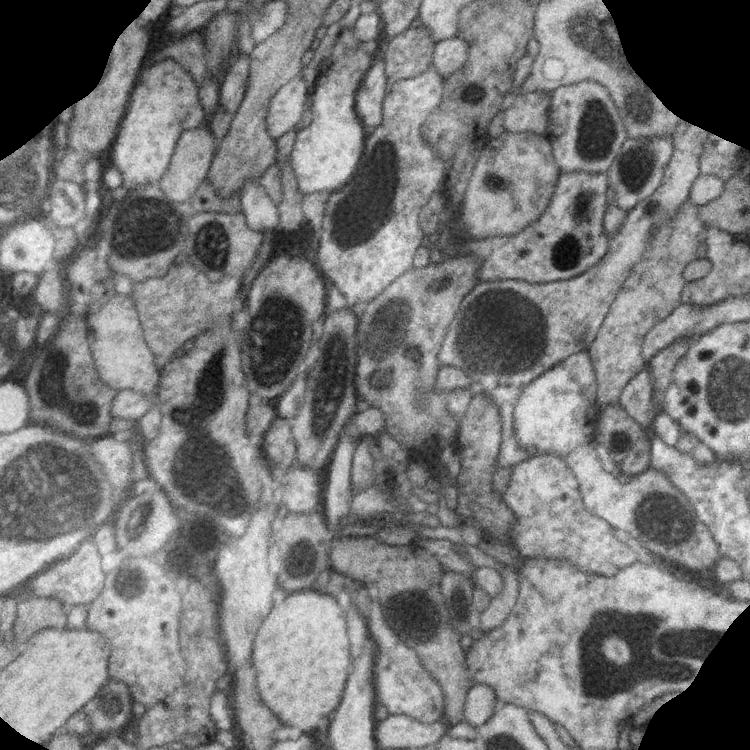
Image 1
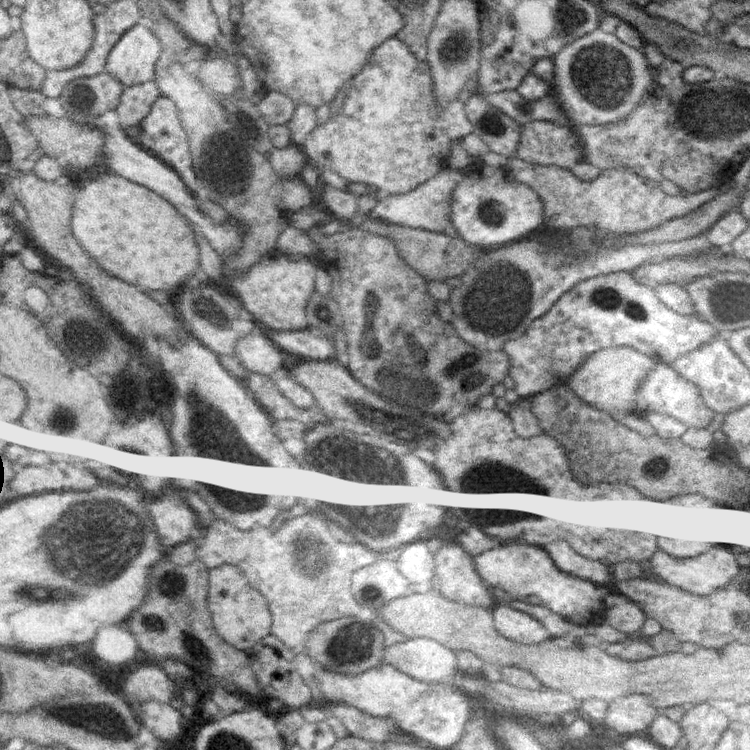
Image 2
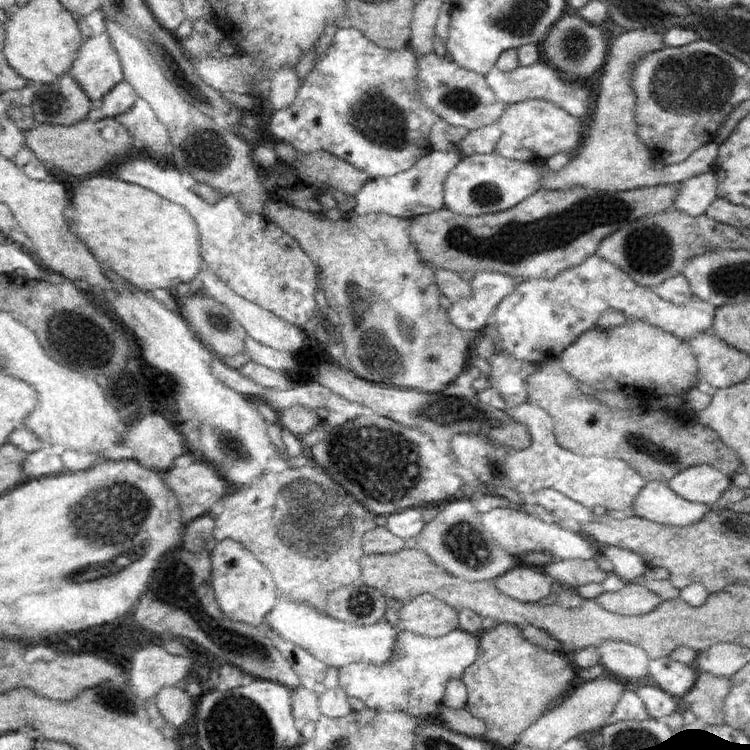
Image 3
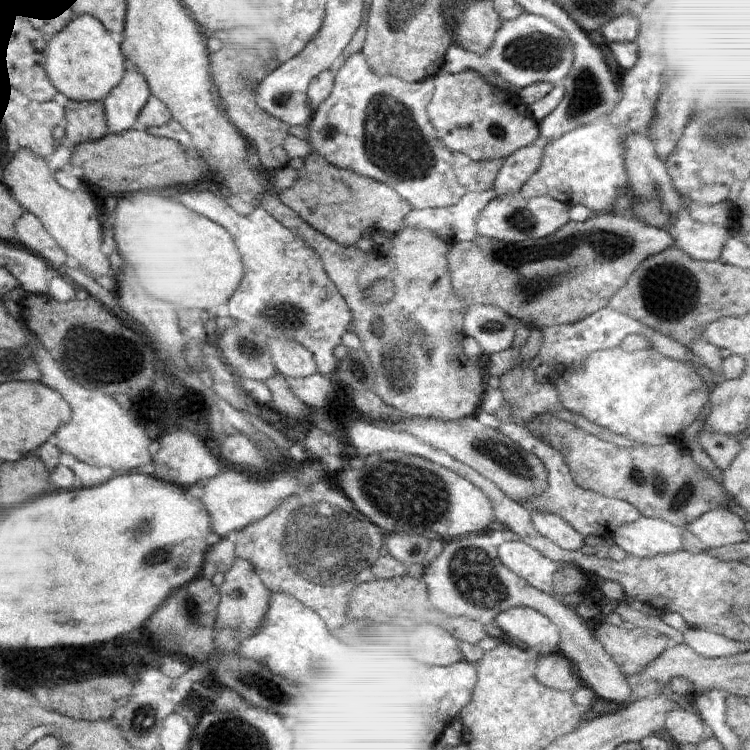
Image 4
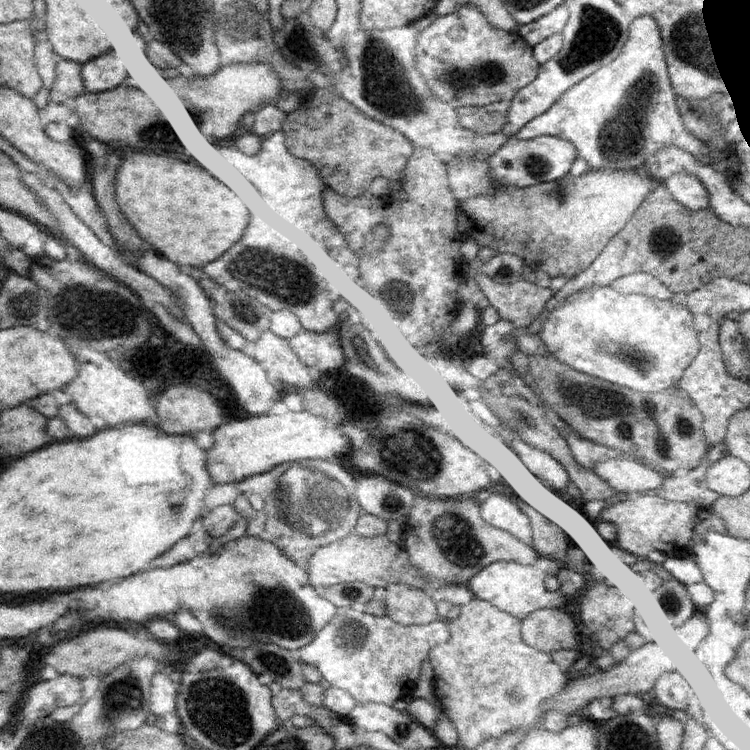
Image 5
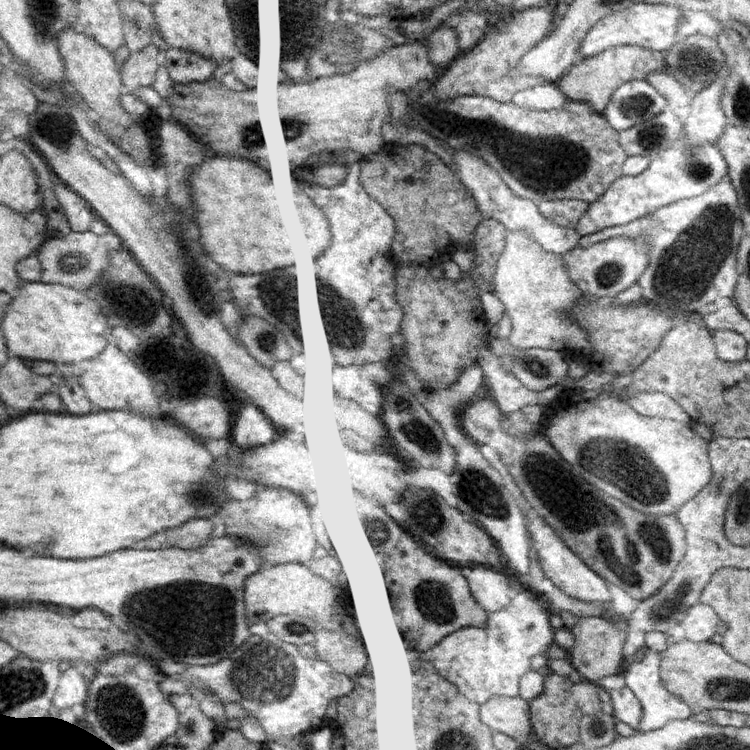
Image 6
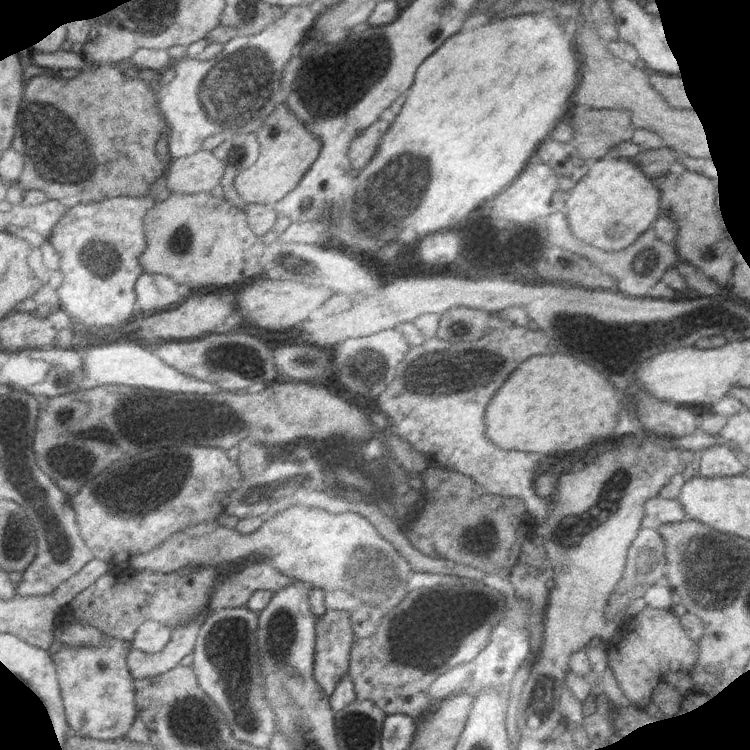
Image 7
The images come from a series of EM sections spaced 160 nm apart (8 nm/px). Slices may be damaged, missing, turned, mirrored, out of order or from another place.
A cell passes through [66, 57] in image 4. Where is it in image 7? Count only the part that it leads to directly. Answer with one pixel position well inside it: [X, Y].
[736, 506]

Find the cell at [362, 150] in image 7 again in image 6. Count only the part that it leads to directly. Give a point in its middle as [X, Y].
[195, 534]

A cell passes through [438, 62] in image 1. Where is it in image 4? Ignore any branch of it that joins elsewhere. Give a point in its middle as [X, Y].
[721, 528]

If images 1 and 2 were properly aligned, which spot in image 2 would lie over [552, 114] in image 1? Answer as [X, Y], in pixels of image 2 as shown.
[691, 393]

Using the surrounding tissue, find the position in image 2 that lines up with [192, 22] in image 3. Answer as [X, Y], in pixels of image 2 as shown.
[224, 28]

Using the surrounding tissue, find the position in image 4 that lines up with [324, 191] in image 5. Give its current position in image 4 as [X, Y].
[329, 247]

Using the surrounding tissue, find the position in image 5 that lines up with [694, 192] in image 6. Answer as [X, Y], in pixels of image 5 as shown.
[618, 59]

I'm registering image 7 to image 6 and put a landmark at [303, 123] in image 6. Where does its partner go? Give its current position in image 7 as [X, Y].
[611, 492]

